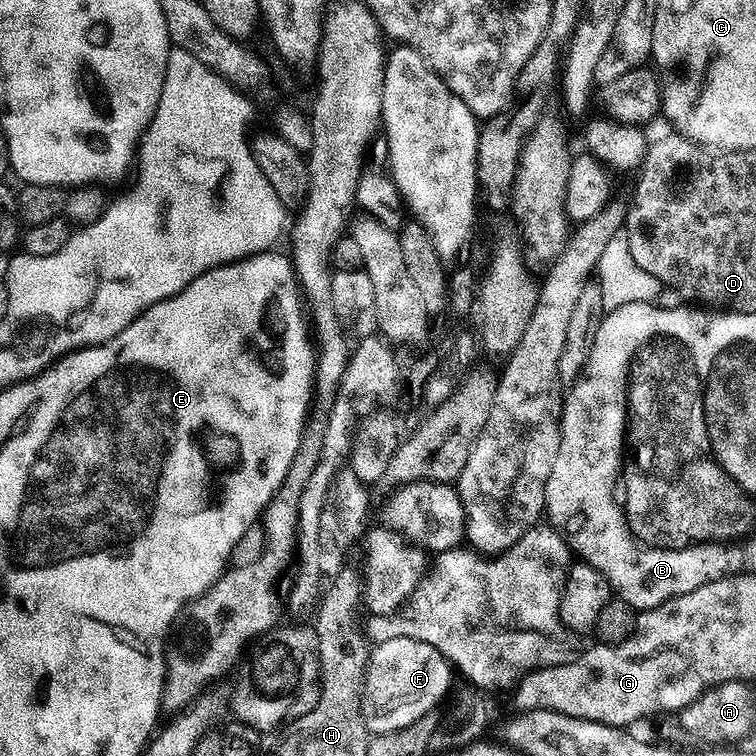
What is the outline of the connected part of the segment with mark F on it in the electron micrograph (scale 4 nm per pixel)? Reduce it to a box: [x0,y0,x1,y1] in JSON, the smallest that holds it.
[360,637,450,733]

